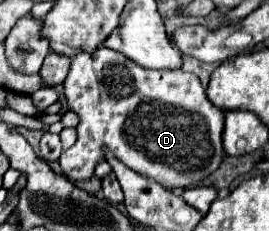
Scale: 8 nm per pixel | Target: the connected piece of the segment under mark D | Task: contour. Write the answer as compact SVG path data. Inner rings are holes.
M101 45L95 53L79 53L73 59L71 71L63 83L63 95L67 99L69 111L79 115L79 125L75 127L77 141L59 157L63 175L73 183L91 179L95 165L105 161L107 151L111 151L133 171L145 175L147 179L155 179L167 189L199 185L223 163L223 111L209 103L205 89L195 73L185 73L181 69L149 71L135 65L125 55Z

